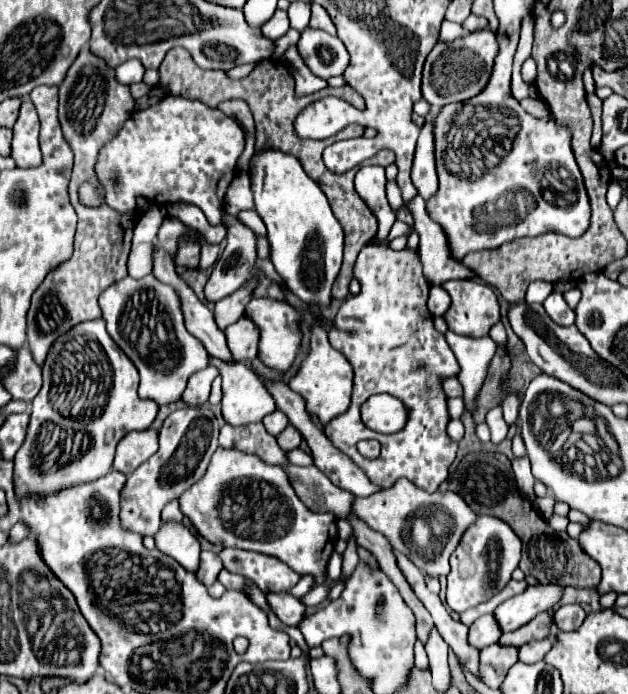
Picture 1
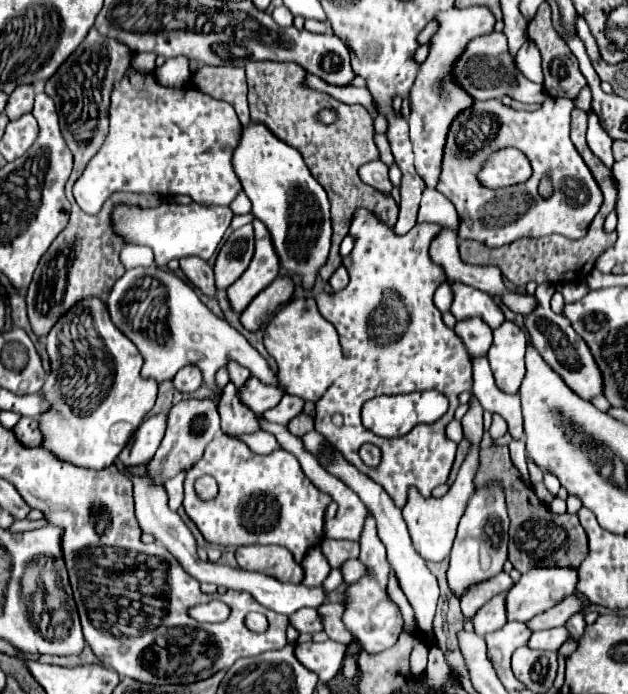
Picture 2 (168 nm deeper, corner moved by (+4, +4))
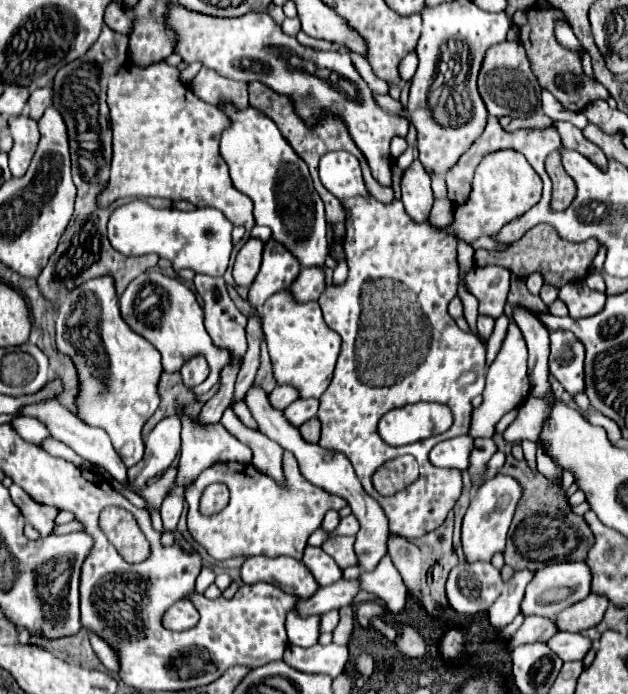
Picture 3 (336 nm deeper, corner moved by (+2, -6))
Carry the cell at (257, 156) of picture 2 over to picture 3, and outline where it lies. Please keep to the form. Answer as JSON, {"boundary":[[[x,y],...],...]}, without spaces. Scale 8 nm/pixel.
{"boundary":[[[220,102],[216,108],[230,120],[230,126],[222,132],[220,154],[230,168],[234,188],[254,202],[256,224],[272,228],[274,240],[282,242],[304,268],[324,266],[328,256],[324,204],[312,186],[304,160],[292,150],[276,124],[260,110],[252,106],[236,108],[232,102]]]}

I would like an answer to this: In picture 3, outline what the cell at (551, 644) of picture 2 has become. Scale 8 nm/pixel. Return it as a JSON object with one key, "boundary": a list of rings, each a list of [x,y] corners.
{"boundary":[[[560,632],[548,640],[548,646],[564,660],[564,662],[574,662],[574,660],[584,660],[584,656],[592,648],[592,640],[582,634],[572,634],[572,632]]]}

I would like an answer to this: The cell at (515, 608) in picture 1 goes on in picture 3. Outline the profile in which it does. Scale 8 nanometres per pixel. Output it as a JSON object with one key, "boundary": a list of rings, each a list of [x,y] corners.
{"boundary":[[[564,562],[556,566],[546,566],[544,570],[538,570],[534,574],[534,580],[528,584],[526,596],[522,600],[522,612],[526,616],[544,614],[546,618],[552,618],[564,608],[572,606],[574,602],[584,600],[590,594],[590,582],[592,582],[592,574],[586,562]]]}

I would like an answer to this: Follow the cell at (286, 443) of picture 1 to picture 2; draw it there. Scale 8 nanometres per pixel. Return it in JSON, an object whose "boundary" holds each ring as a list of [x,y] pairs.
{"boundary":[[[298,414],[294,420],[290,420],[290,424],[286,426],[290,434],[302,438],[304,434],[308,434],[310,430],[314,430],[314,420],[312,416],[306,416],[306,414]]]}

